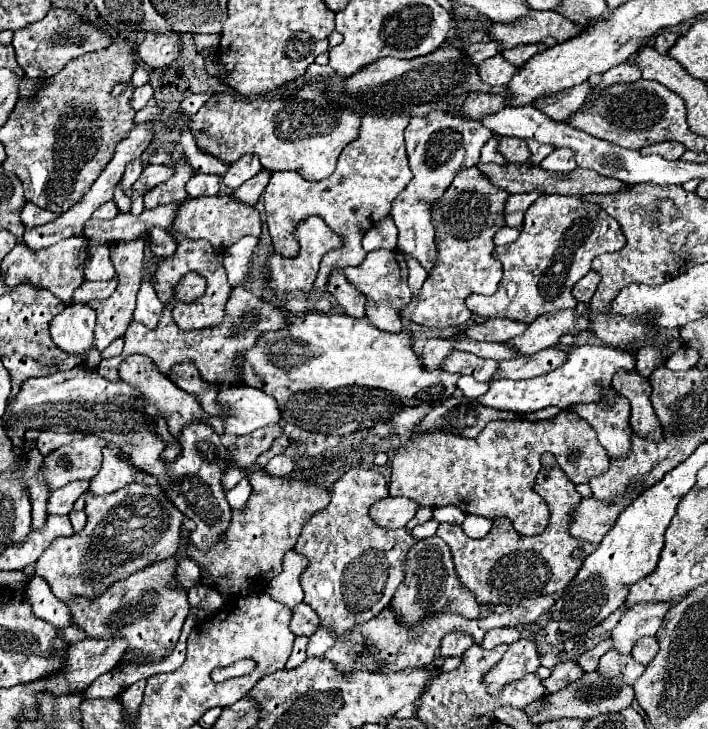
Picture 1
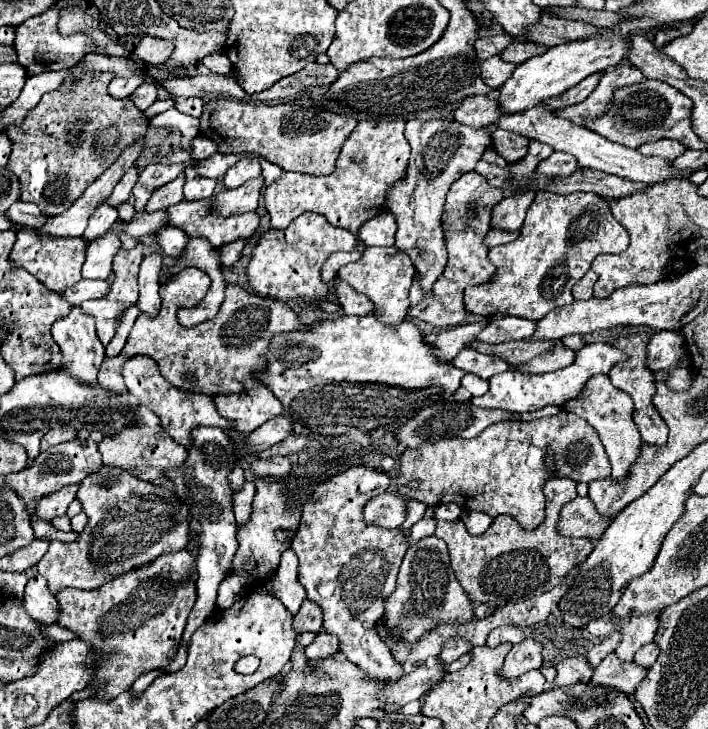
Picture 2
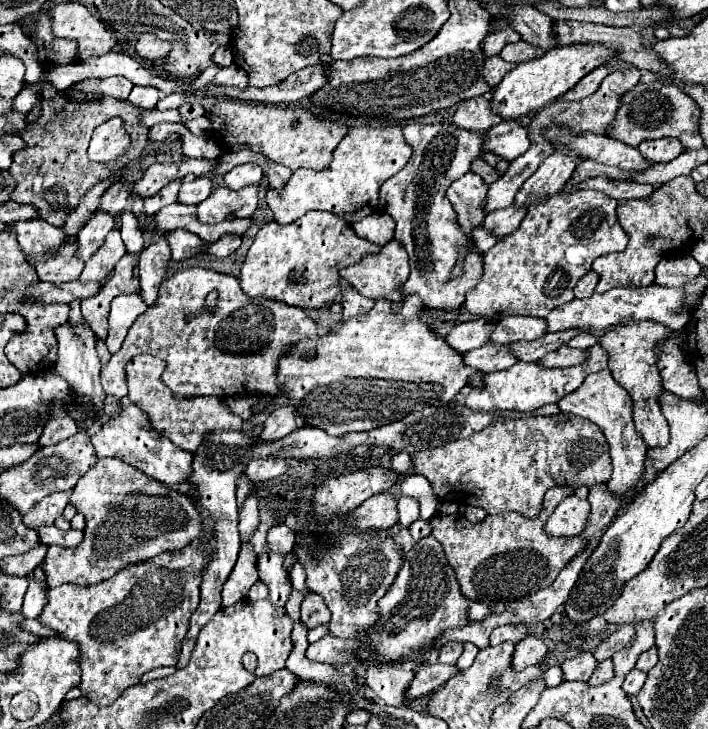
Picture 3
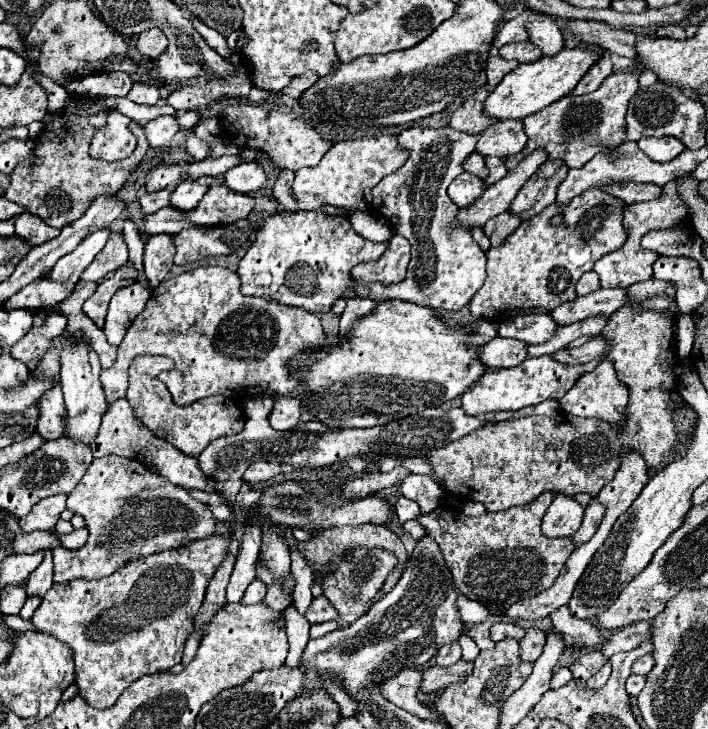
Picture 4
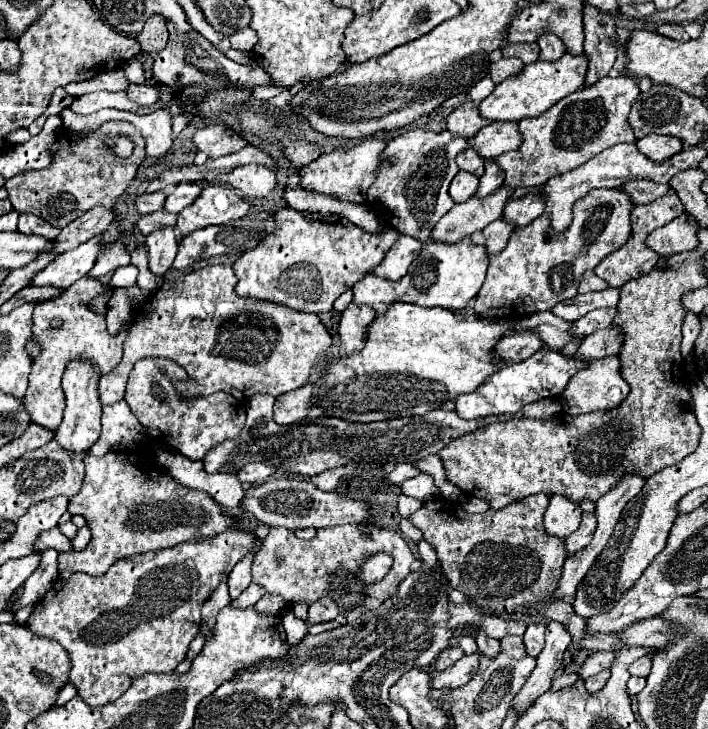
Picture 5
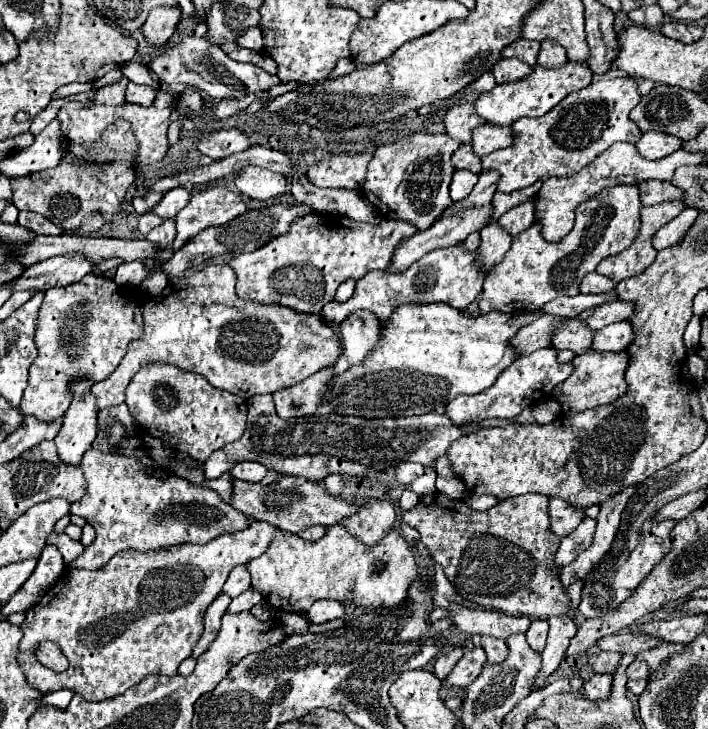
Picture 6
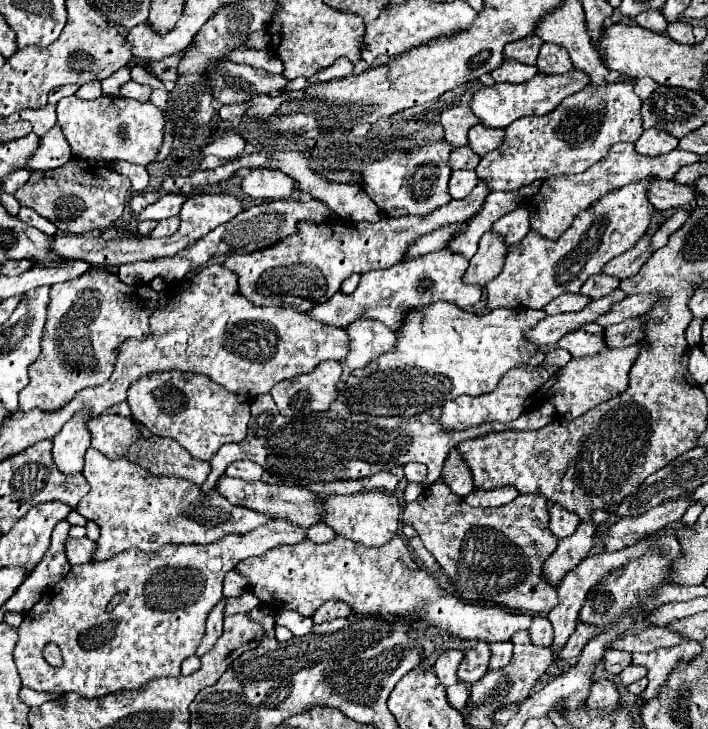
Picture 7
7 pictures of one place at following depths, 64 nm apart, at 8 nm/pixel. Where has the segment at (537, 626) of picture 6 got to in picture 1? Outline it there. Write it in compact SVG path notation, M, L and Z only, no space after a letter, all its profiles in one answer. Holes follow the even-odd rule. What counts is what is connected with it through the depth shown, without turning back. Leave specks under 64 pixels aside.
M518 640L512 644L502 660L484 676L484 684L490 696L498 696L500 686L506 686L524 674L536 672L540 666L540 656L536 650L536 644L530 640Z

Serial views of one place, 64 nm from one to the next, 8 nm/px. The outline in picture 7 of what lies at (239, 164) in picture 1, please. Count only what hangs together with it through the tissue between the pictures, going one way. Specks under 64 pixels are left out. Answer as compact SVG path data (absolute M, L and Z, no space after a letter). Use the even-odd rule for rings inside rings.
M250 170L242 182L242 190L254 200L282 200L294 192L294 180L278 170Z

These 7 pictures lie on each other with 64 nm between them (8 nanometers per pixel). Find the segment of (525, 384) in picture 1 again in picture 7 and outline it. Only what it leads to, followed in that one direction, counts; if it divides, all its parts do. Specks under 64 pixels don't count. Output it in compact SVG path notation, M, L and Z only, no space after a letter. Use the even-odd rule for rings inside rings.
M540 350L536 352L536 356L532 356L532 360L528 360L528 364L522 364L518 368L508 370L500 384L490 392L490 394L482 394L482 396L458 396L456 400L450 400L442 406L442 414L440 414L440 422L446 430L466 430L472 426L478 426L482 422L512 422L516 420L526 408L528 408L528 400L532 394L537 394L543 398L556 382L558 378L558 370L560 368L552 368L552 366L544 366L544 358L546 352ZM536 388L537 391L536 391Z

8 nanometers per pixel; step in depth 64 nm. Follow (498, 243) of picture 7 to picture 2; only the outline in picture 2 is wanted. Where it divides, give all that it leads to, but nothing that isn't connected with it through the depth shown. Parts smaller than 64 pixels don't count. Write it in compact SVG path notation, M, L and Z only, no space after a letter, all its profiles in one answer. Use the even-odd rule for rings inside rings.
M524 192L524 194L514 194L510 198L504 198L492 216L492 228L500 228L500 230L520 230L526 210L532 204L536 192Z

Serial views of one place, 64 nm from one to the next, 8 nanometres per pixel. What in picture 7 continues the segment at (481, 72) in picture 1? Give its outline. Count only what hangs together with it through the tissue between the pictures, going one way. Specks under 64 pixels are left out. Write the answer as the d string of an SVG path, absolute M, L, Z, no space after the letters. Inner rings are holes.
M504 60L504 62L492 72L492 78L494 78L496 82L512 82L512 84L518 84L518 82L530 80L536 72L538 72L536 66L520 64L520 62L516 62L516 60Z

